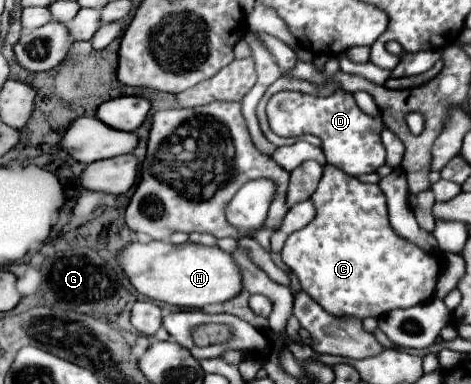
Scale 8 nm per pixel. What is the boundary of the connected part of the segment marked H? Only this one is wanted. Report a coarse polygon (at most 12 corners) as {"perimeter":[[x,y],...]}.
{"perimeter":[[163,240],[117,252],[155,302],[203,308],[241,292],[217,246]]}

